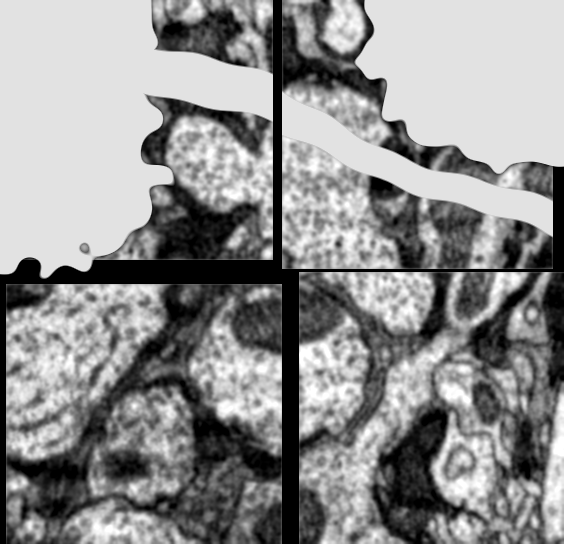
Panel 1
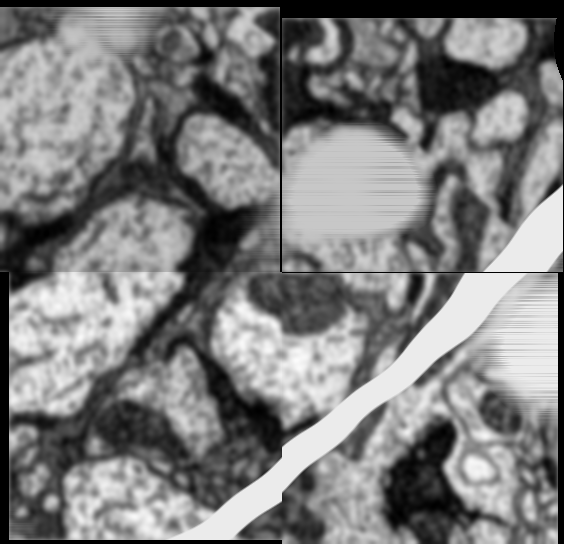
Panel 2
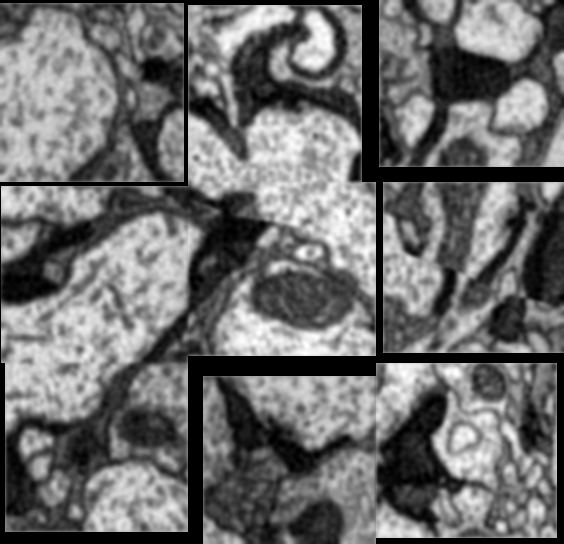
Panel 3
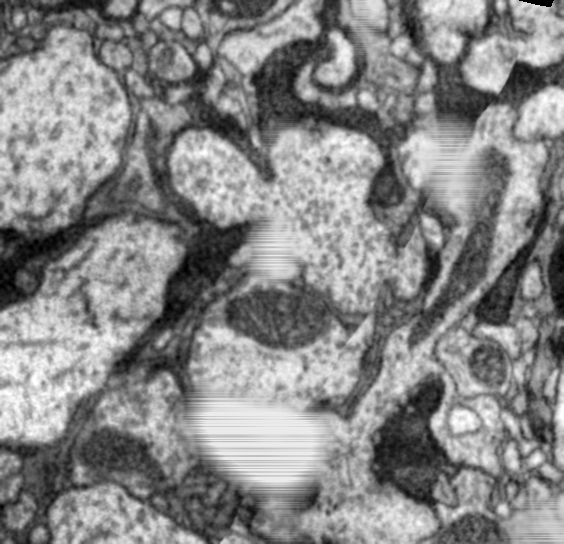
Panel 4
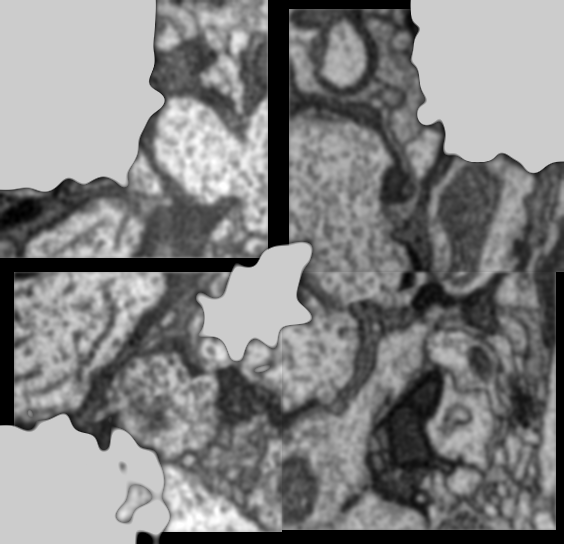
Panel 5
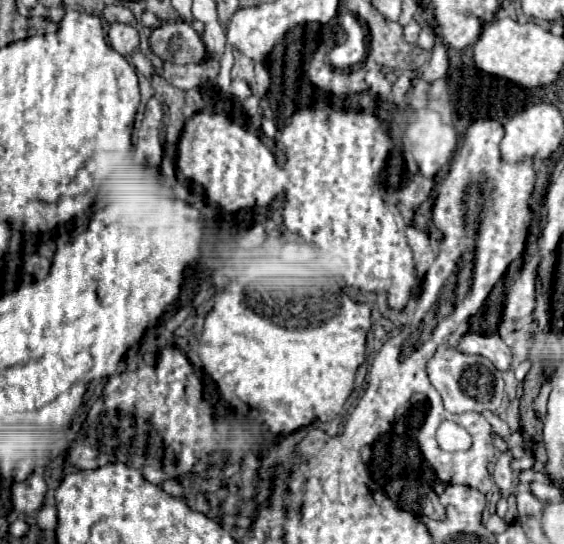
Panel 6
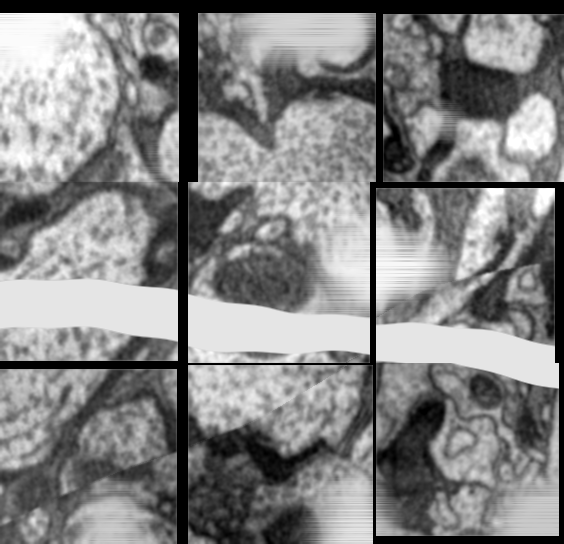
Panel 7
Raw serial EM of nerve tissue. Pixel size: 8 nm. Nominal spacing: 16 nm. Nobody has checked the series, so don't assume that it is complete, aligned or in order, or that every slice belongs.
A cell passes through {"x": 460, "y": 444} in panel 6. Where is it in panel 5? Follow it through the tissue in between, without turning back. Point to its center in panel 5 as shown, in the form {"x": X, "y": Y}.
{"x": 459, "y": 415}

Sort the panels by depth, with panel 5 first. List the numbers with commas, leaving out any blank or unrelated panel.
5, 1, 7, 3, 4, 2, 6

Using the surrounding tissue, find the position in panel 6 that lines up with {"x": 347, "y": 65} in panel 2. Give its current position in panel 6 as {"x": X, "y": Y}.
{"x": 370, "y": 66}

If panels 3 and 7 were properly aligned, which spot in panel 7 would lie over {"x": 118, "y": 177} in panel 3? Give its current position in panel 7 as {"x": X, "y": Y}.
{"x": 118, "y": 179}

